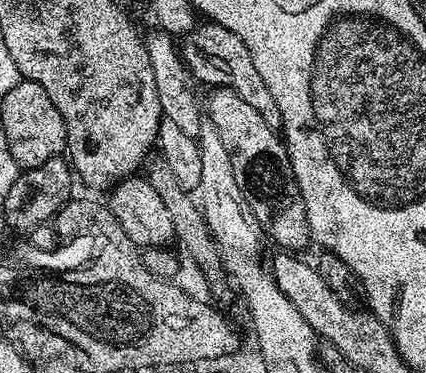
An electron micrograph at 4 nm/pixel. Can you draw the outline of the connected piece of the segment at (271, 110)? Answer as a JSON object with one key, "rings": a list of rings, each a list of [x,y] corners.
{"rings":[[[212,23],[198,24],[191,34],[193,45],[205,57],[188,58],[187,66],[190,74],[197,77],[205,84],[205,87],[220,87],[235,91],[243,103],[250,107],[255,107],[259,115],[263,115],[263,120],[273,128],[274,131],[281,128],[281,116],[279,107],[275,107],[275,99],[271,99],[271,91],[267,91],[267,83],[263,83],[263,78],[259,75],[259,70],[255,67],[255,59],[251,59],[251,51],[247,51],[247,46],[235,31],[227,31],[227,27]]]}

